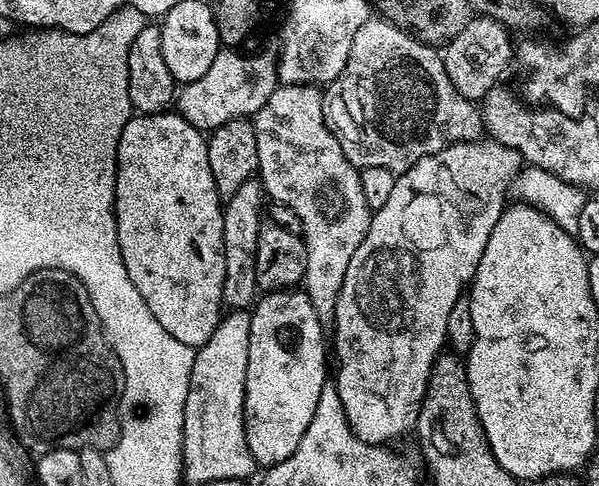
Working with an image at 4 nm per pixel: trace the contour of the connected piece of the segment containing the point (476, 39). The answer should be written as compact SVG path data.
M473 17L466 29L458 33L449 43L443 44L442 58L446 77L450 77L450 85L462 93L462 97L473 101L483 100L484 96L497 86L500 74L507 69L508 63L514 59L514 39L508 36L509 28L497 19L489 17Z

